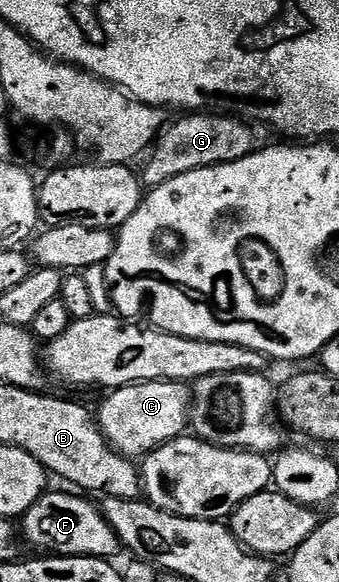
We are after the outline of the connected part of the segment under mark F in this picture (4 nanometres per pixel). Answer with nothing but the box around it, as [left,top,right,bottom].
[20,492,120,560]

